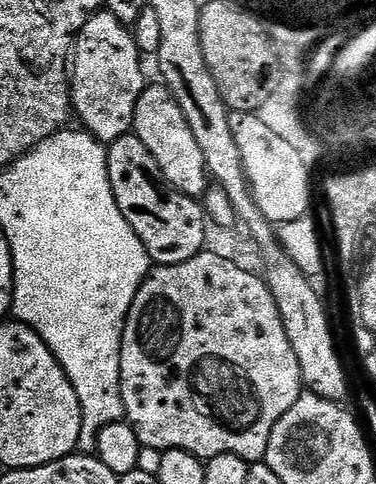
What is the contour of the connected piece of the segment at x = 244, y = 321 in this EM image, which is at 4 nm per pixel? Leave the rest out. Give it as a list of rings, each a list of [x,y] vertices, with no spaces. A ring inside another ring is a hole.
[[[207,251],[196,254],[184,263],[159,265],[151,268],[146,282],[140,287],[140,291],[128,311],[128,319],[122,336],[120,383],[126,408],[125,420],[134,428],[139,443],[147,450],[183,449],[203,459],[209,459],[216,455],[240,455],[240,459],[251,463],[263,460],[268,451],[269,436],[272,435],[273,427],[296,403],[298,396],[304,390],[296,351],[292,351],[292,343],[288,343],[288,335],[284,331],[282,316],[276,307],[276,299],[272,299],[270,288],[266,286],[265,280],[259,275],[242,271],[228,260],[220,259],[219,256]]]

